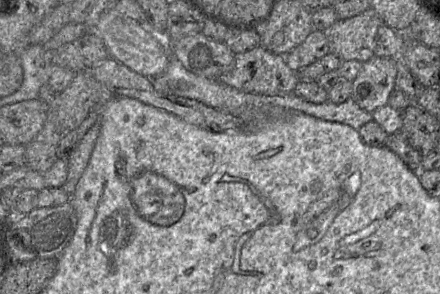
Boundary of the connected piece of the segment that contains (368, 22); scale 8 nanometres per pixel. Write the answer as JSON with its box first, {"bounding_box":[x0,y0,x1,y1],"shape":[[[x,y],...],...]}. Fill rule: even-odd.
{"bounding_box":[327,8,381,63],"shape":[[[369,8],[355,16],[338,19],[327,29],[330,51],[342,61],[357,60],[361,63],[375,56],[376,37],[381,17]]]}

